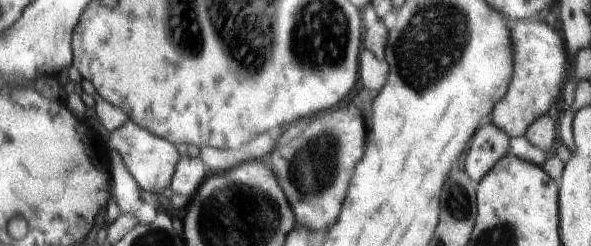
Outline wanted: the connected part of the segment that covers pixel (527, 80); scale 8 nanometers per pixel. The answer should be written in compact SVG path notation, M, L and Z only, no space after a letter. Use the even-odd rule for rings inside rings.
M535 17L528 20L517 20L510 29L511 35L511 52L516 55L516 75L512 75L512 91L508 95L500 98L500 103L496 102L490 122L499 127L503 132L512 137L522 137L525 135L527 127L539 117L546 115L552 103L559 99L560 83L566 75L566 57L564 57L564 43L562 37L552 30L545 21L536 21Z

